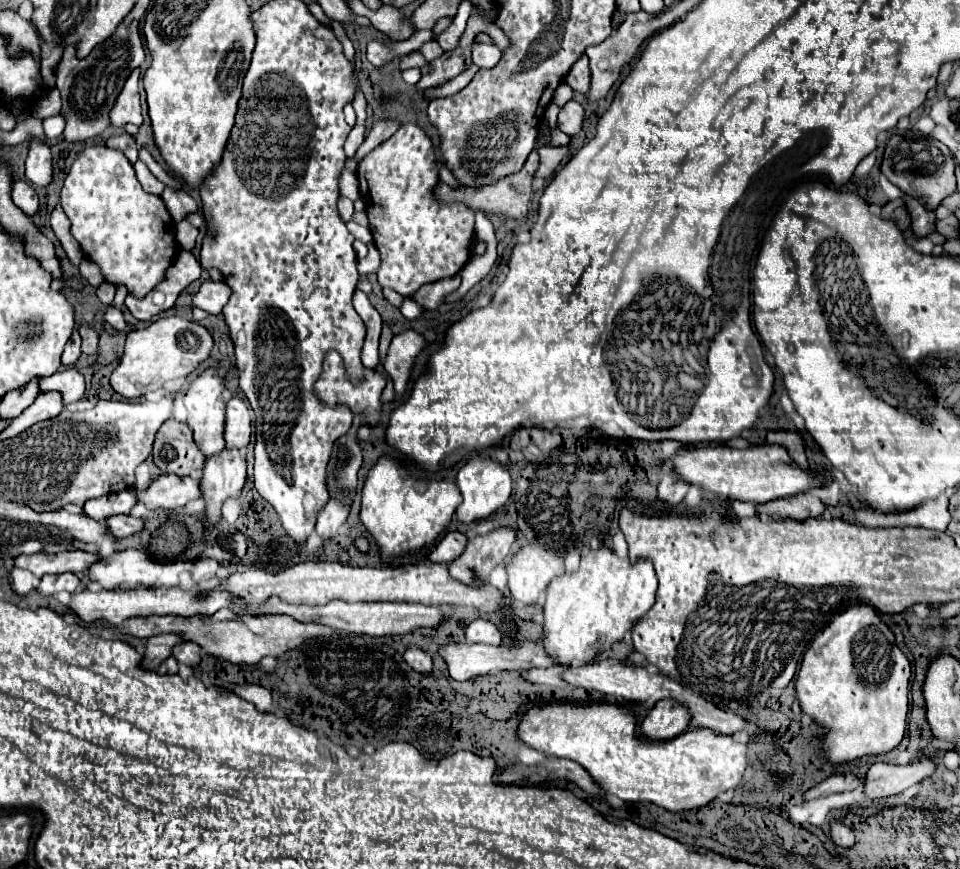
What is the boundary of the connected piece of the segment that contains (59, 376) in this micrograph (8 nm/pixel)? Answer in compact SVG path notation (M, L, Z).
M67 367L51 375L51 379L39 379L39 393L59 391L63 405L71 405L79 401L85 393L85 379L75 367Z

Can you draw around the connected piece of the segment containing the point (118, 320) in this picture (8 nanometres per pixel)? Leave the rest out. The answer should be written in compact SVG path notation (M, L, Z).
M109 306L103 315L103 319L117 330L124 329L123 313L113 306Z

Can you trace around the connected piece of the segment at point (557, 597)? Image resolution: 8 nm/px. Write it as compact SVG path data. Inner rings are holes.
M601 545L597 551L587 551L581 557L581 565L575 573L559 575L547 587L547 599L545 599L547 637L543 639L547 653L555 657L555 661L561 663L563 667L589 663L599 651L607 651L611 643L621 641L625 631L631 629L637 623L637 619L643 617L653 607L655 591L657 591L657 577L653 563L649 559L639 559L631 563L629 559L621 559L605 545Z

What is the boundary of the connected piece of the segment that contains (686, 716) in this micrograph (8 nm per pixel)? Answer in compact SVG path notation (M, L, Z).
M665 699L659 701L647 713L645 721L641 723L641 733L651 741L665 741L681 735L689 727L689 723L691 723L689 709L675 699Z

